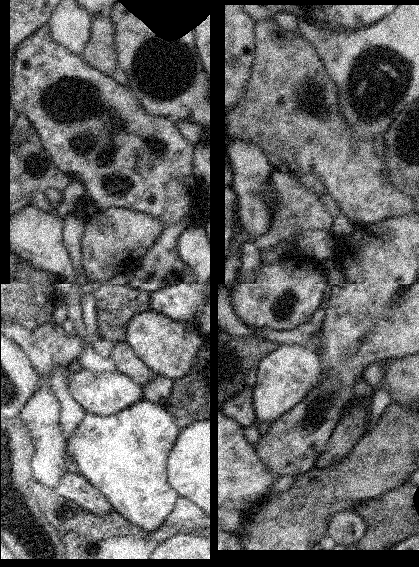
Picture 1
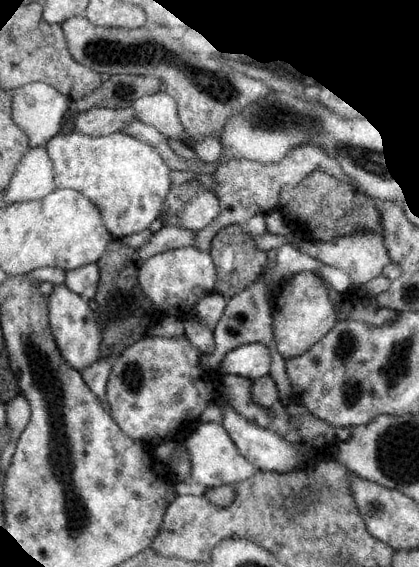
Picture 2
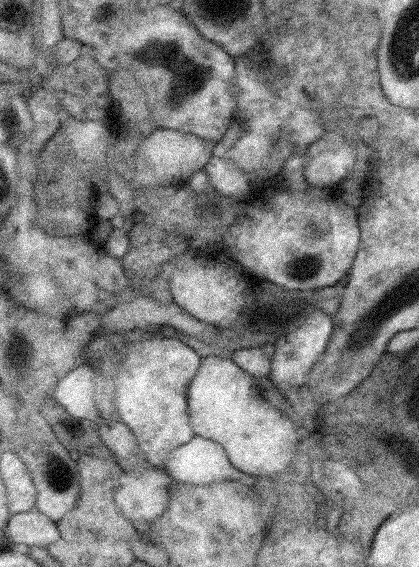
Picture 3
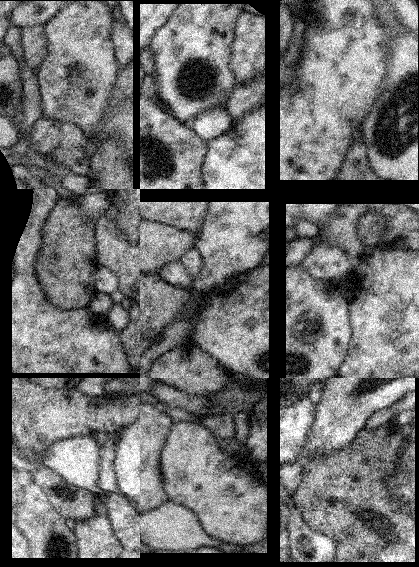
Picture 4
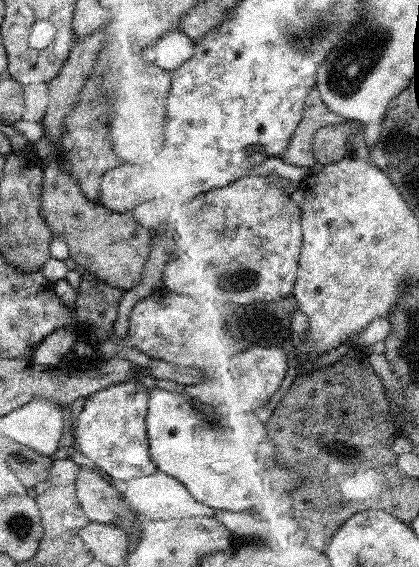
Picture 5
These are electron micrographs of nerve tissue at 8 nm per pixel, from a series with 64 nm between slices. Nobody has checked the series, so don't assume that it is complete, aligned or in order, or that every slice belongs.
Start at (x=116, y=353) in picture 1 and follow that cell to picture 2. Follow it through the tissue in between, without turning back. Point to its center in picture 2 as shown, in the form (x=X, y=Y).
(x=166, y=238)

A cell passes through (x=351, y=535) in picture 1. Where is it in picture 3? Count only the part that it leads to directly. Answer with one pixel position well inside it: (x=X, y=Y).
(x=333, y=478)

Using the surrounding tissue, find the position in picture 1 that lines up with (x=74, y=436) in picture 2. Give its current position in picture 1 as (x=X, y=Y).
(x=364, y=314)

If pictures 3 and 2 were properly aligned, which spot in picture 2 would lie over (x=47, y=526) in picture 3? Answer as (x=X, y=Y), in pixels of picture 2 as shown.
(x=63, y=15)

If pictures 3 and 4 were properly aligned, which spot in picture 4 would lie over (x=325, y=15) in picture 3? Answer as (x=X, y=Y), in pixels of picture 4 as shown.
(x=313, y=87)

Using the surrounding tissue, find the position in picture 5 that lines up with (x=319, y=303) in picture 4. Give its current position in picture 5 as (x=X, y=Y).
(x=271, y=222)

